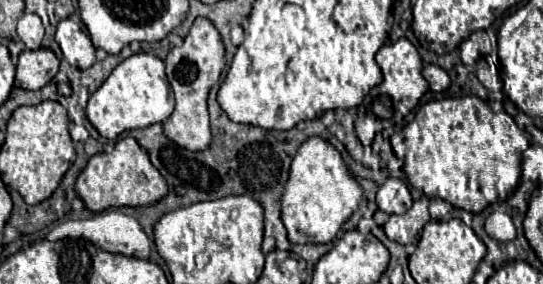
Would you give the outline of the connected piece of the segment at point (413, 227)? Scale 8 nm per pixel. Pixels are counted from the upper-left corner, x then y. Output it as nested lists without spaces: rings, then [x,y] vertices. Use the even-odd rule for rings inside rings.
[[[420,198],[408,212],[400,216],[390,216],[390,220],[382,228],[386,236],[398,244],[416,244],[428,220],[430,220],[428,198]]]

